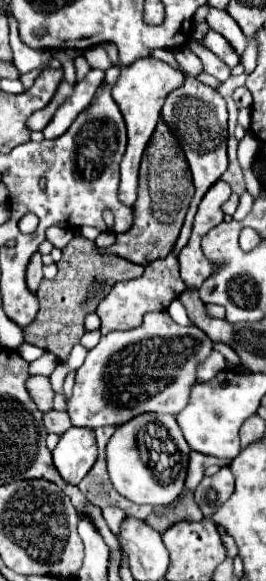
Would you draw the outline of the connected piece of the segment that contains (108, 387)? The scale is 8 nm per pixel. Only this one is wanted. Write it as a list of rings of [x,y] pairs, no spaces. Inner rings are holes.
[[[152,312],[152,314],[146,314],[144,318],[144,324],[140,328],[134,328],[134,330],[126,330],[126,332],[110,332],[106,336],[100,338],[98,346],[92,348],[84,360],[84,364],[80,366],[80,370],[76,372],[76,384],[74,384],[74,392],[72,396],[68,398],[66,406],[68,406],[68,416],[72,420],[72,426],[88,426],[88,428],[100,428],[100,426],[122,426],[126,424],[128,420],[140,416],[140,414],[146,414],[146,412],[152,412],[152,414],[178,414],[184,406],[186,406],[186,398],[190,394],[190,386],[192,382],[196,382],[196,368],[202,360],[208,358],[208,354],[212,352],[212,340],[202,334],[200,328],[196,326],[178,326],[166,312]]]

